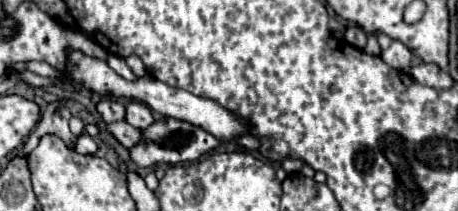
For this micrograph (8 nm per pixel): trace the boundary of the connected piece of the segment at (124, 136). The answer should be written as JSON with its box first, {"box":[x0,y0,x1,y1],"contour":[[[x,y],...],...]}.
{"box":[107,121,141,147],"contour":[[[117,121],[117,123],[107,123],[107,133],[113,135],[123,147],[133,147],[141,139],[141,131],[131,127],[127,121]]]}

